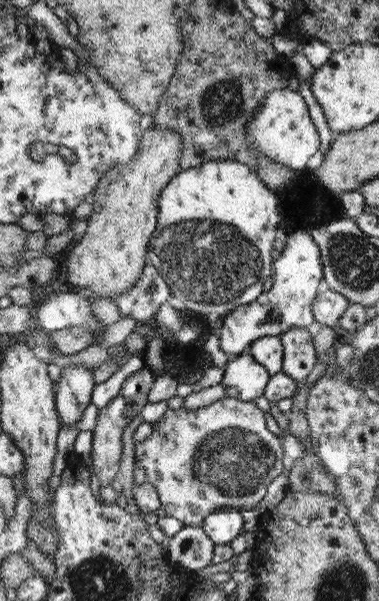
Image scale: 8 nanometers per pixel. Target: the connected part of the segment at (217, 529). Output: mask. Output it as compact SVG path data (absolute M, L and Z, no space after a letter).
M226 507L204 518L200 526L215 544L230 544L238 533L242 533L244 521L241 513Z

